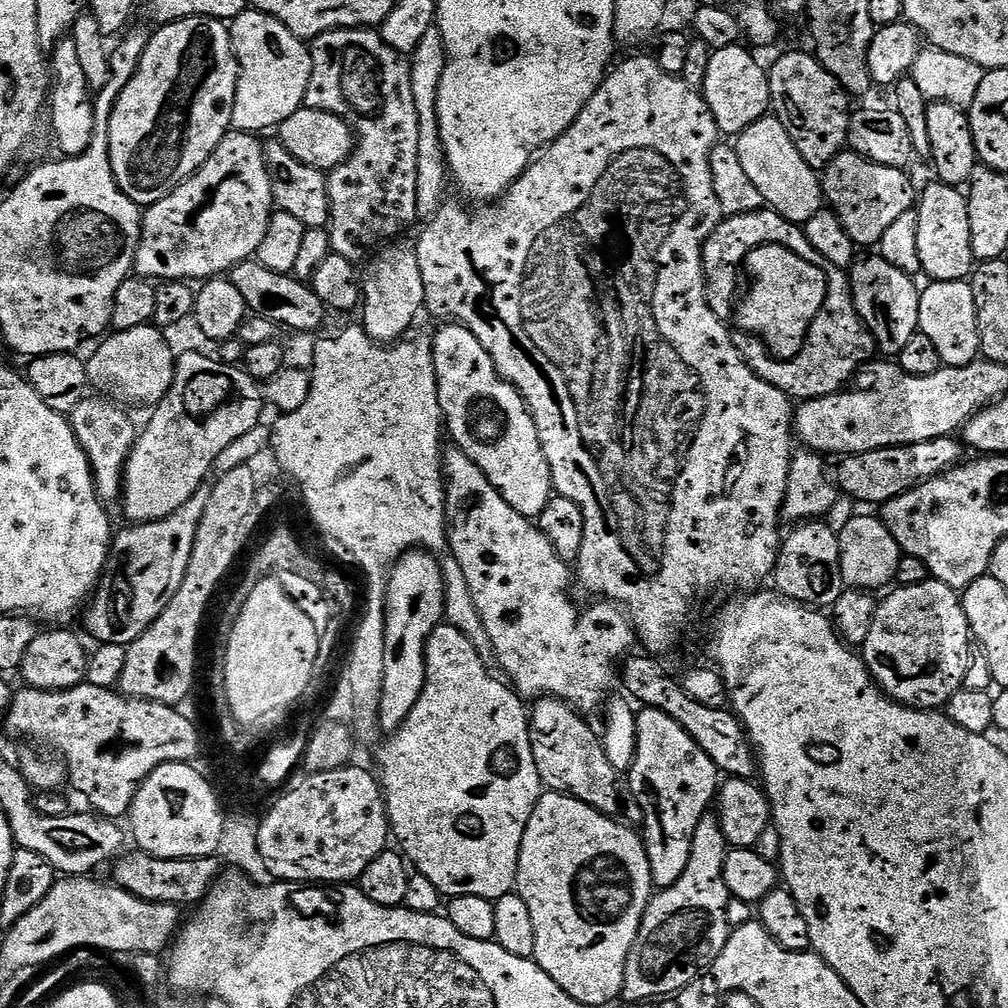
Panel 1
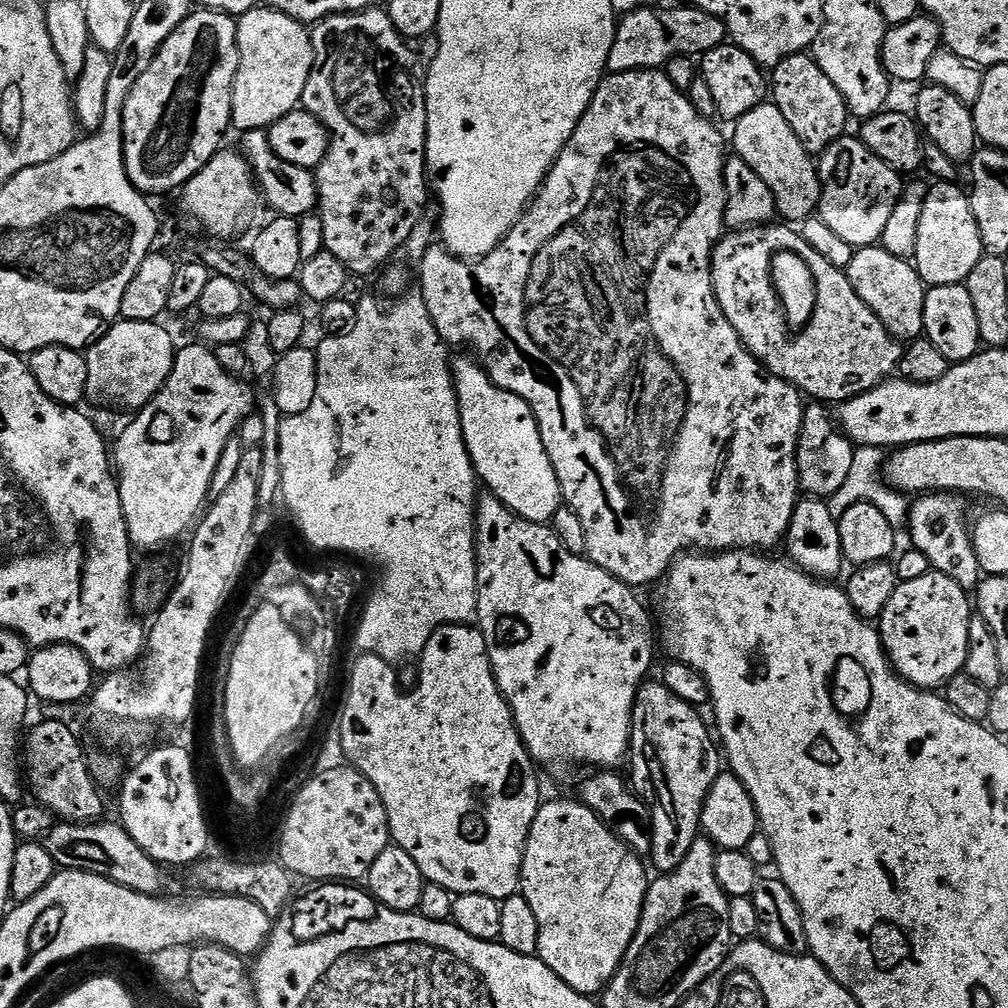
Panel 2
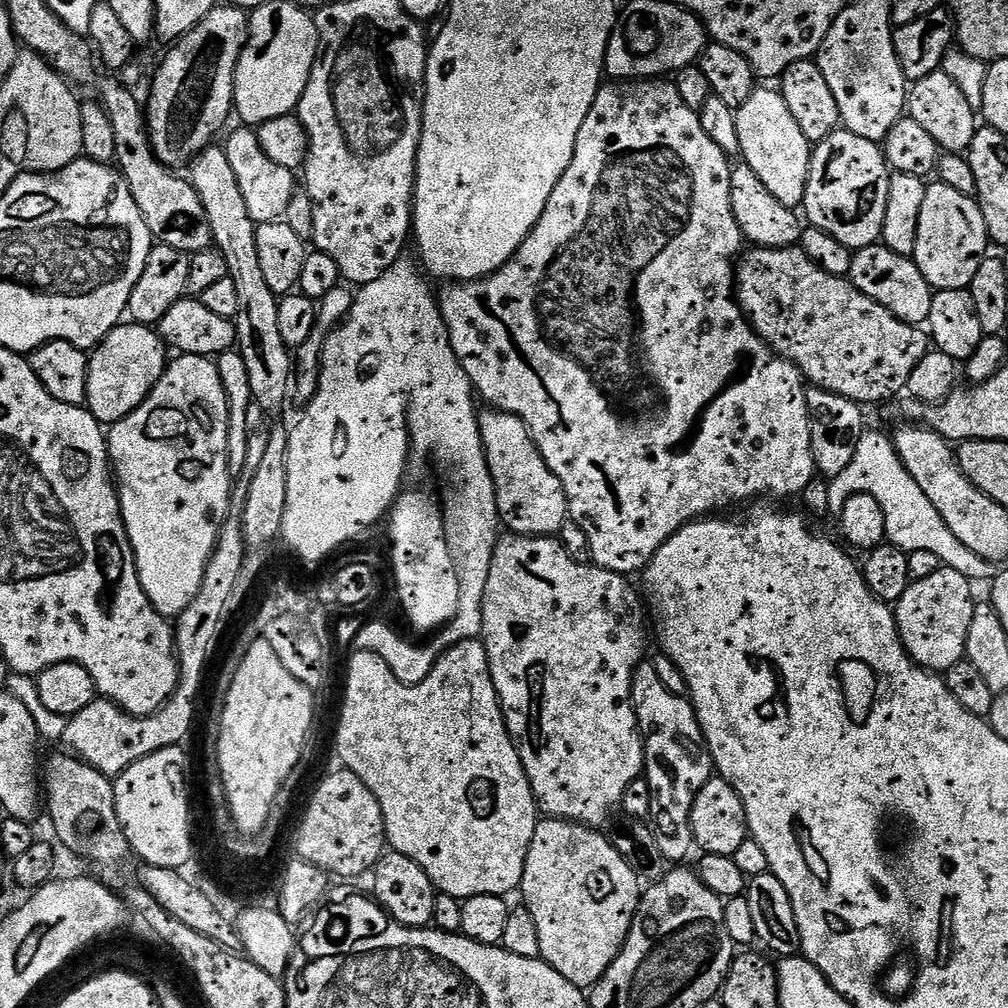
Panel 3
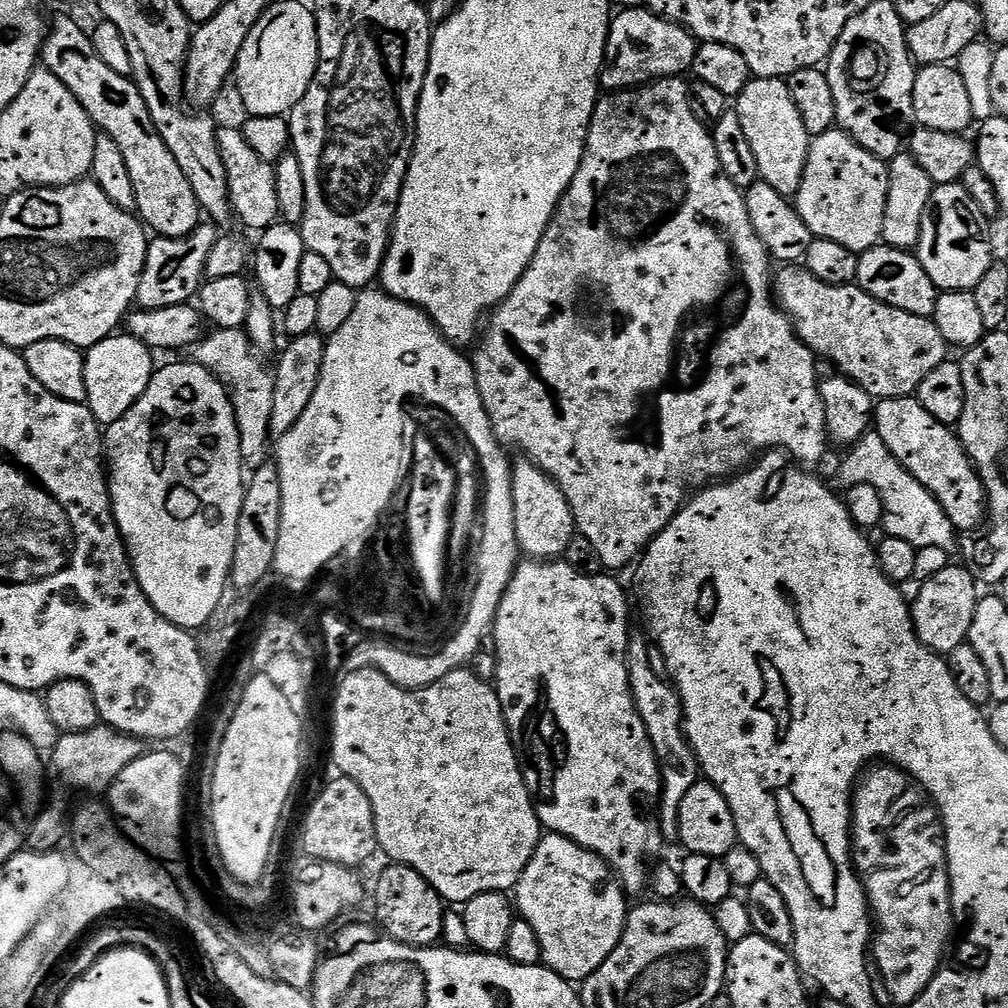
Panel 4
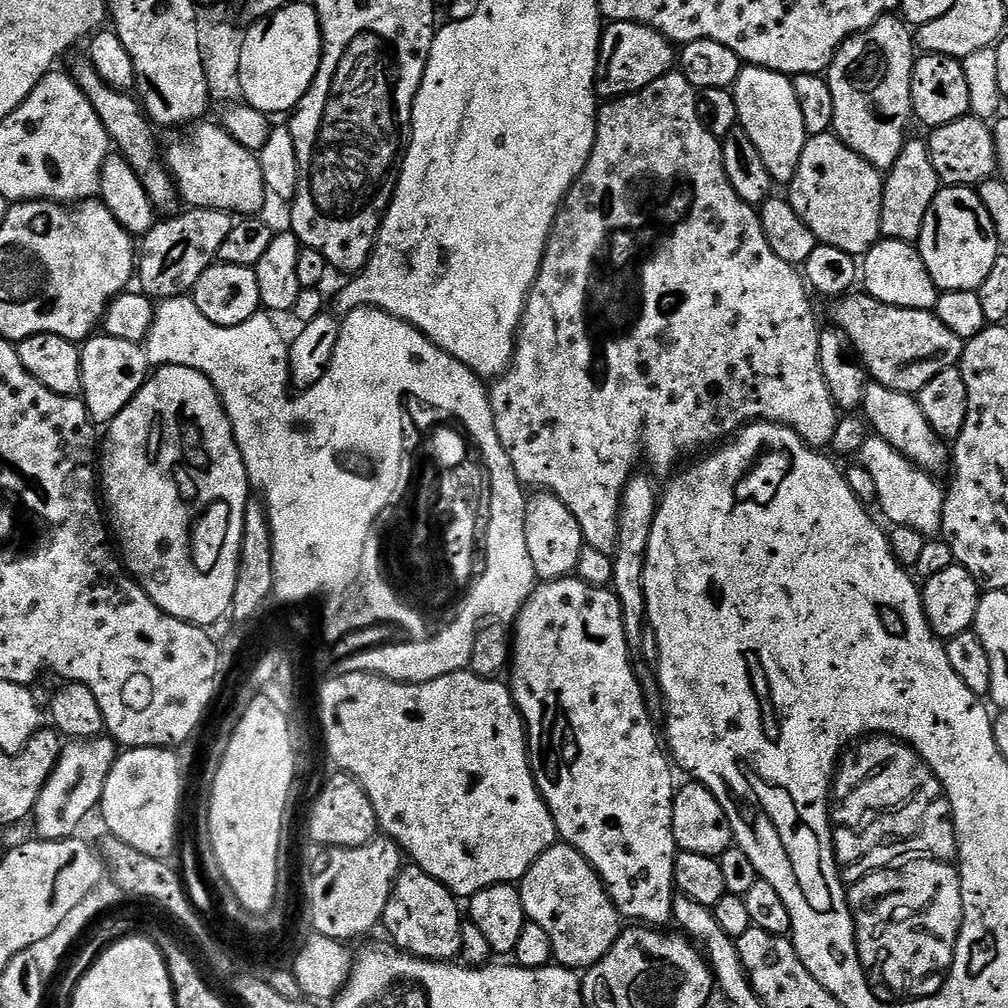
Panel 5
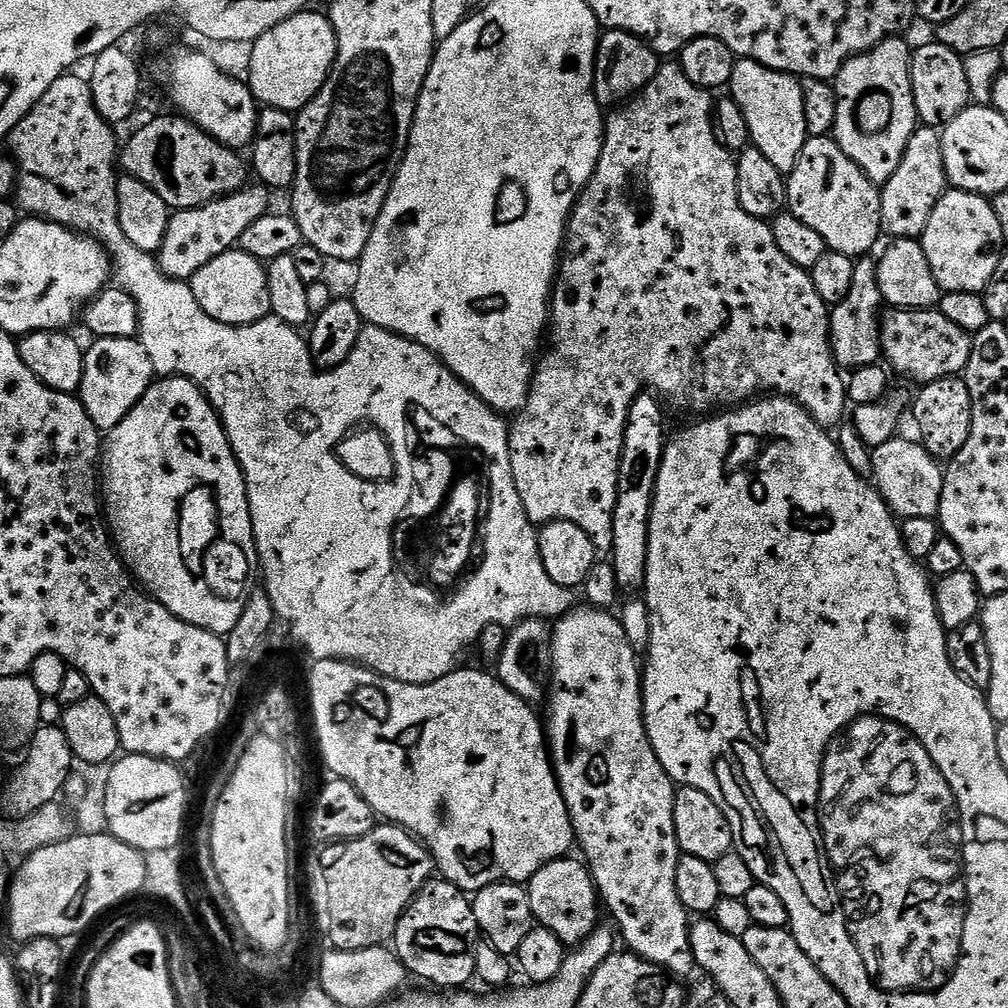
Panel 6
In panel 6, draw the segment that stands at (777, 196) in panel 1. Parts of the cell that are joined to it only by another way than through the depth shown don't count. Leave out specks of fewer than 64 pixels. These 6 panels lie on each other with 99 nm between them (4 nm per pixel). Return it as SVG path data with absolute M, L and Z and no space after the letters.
M740 58L732 66L731 88L731 99L736 101L744 115L751 147L766 154L766 158L770 158L772 165L779 168L781 173L791 172L806 139L804 90L801 81L786 72L770 70L757 60Z

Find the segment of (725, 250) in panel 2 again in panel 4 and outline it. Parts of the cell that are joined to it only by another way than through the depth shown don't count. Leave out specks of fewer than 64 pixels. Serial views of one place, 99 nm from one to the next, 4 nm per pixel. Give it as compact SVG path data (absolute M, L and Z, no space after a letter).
M803 266L781 268L784 269L781 272L779 269L774 276L774 292L779 307L788 313L788 319L795 324L796 335L817 357L824 359L825 356L842 375L849 376L877 401L912 396L922 378L926 378L934 366L942 366L942 362L949 359L950 346L942 338L942 330L938 330L935 319L906 314L906 310L886 306L886 302L878 302L878 298L866 294L866 290L862 290L857 283L822 282L822 278L814 278L814 274Z

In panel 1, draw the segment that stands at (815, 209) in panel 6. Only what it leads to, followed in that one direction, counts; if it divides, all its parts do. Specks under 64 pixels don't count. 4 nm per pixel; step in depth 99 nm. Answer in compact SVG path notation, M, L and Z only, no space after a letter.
M851 150L841 152L823 169L822 187L827 207L840 219L853 244L879 245L882 234L890 230L891 224L902 218L902 214L913 211L918 192L912 189L908 174L902 168L878 166Z

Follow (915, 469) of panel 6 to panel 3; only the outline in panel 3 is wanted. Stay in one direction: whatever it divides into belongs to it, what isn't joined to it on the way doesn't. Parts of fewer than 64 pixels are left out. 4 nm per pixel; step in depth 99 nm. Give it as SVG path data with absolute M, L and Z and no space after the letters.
M865 430L858 442L858 450L854 450L854 459L850 466L842 470L842 474L831 477L828 485L830 490L830 506L828 512L839 514L846 502L854 495L868 494L874 498L885 514L885 534L887 543L898 546L903 552L910 553L914 550L930 550L930 554L938 554L941 565L945 568L958 570L970 581L991 582L996 579L998 571L995 563L982 559L974 550L966 550L954 534L950 534L950 526L934 510L934 502L922 494L922 486L910 478L910 470L902 462L902 458L896 449L895 439L884 432L872 432Z

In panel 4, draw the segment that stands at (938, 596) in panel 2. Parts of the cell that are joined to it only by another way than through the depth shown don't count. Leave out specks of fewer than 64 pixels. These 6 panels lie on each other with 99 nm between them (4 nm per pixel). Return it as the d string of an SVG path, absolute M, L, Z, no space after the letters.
M949 566L942 574L923 581L911 601L912 621L920 641L932 652L947 654L954 646L962 646L968 638L970 622L974 622L974 610L978 599L978 582L967 567Z

